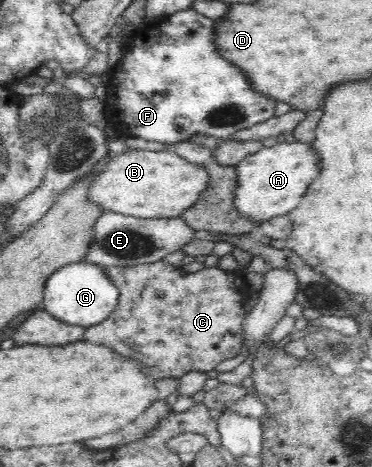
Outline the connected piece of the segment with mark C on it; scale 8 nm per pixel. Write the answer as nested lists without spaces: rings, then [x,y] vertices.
[[[151,260],[149,263],[136,264],[133,266],[103,266],[107,277],[111,279],[111,282],[119,289],[119,302],[115,307],[115,310],[103,322],[94,324],[87,327],[84,332],[84,338],[87,342],[95,342],[95,344],[105,344],[105,346],[111,346],[115,352],[127,356],[129,359],[135,359],[137,363],[141,363],[143,367],[147,367],[148,374],[152,374],[156,380],[168,379],[168,378],[181,378],[185,374],[191,374],[191,372],[201,372],[203,374],[213,370],[220,362],[227,360],[227,358],[233,358],[241,352],[242,340],[243,340],[243,325],[246,314],[248,313],[251,302],[255,299],[254,288],[249,287],[247,280],[241,271],[238,272],[226,272],[219,267],[219,264],[198,270],[194,273],[184,273],[181,268],[177,268],[163,260]]]

